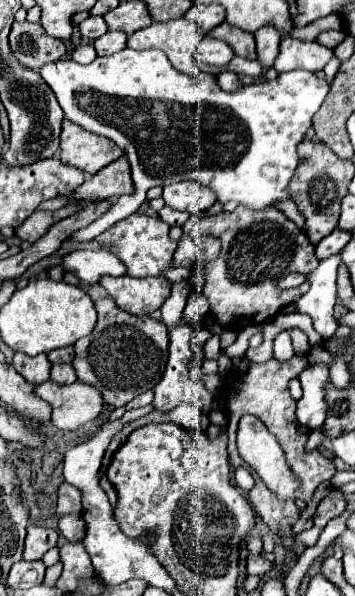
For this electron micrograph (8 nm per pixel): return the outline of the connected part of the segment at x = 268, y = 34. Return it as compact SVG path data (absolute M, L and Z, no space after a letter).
M264 25L260 31L254 33L256 37L256 49L258 49L258 61L264 67L272 67L276 55L278 55L278 45L282 41L282 33L276 31L274 25Z

